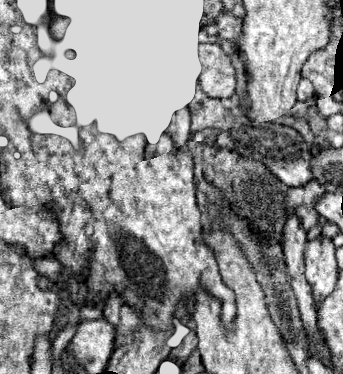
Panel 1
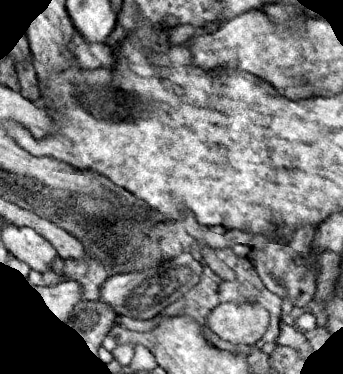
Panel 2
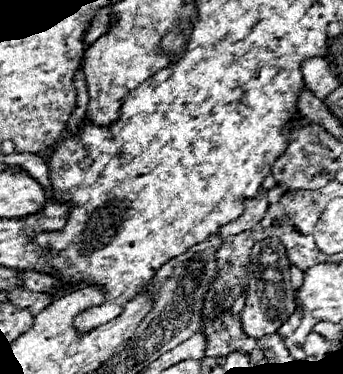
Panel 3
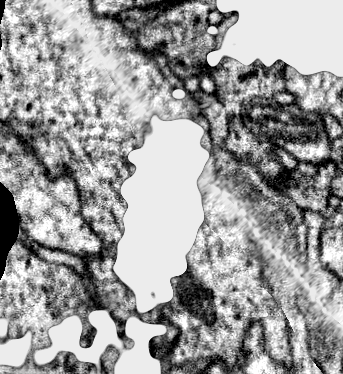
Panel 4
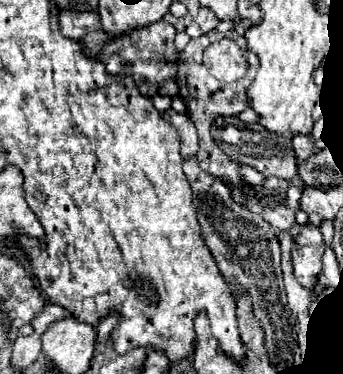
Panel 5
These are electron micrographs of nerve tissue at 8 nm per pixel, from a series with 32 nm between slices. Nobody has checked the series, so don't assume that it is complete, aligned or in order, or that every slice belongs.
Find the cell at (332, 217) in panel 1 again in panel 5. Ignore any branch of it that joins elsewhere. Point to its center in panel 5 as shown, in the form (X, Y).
(326, 204)

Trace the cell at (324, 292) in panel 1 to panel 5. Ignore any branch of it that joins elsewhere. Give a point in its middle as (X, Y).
(307, 250)

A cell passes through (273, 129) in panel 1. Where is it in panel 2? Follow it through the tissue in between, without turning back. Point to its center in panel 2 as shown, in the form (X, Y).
(145, 294)

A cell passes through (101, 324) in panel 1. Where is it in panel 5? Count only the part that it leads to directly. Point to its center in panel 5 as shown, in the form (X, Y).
(70, 345)

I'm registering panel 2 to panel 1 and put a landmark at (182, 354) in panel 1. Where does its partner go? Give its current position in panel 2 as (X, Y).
(24, 77)

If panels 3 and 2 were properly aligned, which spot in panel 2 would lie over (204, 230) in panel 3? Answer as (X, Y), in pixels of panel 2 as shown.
(147, 195)

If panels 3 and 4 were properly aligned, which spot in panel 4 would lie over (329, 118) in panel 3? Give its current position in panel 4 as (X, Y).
(157, 5)

